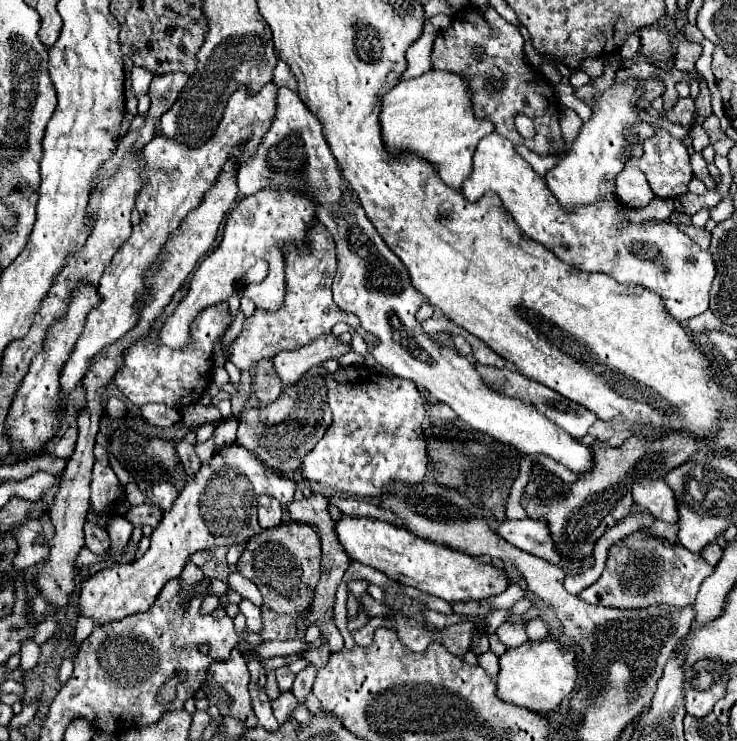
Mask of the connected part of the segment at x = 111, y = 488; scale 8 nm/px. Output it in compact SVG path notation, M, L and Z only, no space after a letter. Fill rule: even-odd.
M100 445L94 447L94 455L96 455L96 461L94 461L94 469L92 469L90 503L96 511L104 511L104 509L108 509L108 505L112 505L116 501L120 481L108 463L106 451Z

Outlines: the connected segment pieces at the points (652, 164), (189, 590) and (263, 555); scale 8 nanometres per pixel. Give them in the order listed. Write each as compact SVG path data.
M654 125L654 135L650 139L646 139L642 143L644 155L640 159L628 159L626 167L636 167L640 169L646 179L648 185L652 189L654 195L664 197L664 199L674 199L680 195L688 193L688 183L692 179L692 169L690 169L690 161L688 161L688 151L684 147L684 143L678 143L678 139L674 139L666 129L662 129L660 125Z
M188 563L188 567L184 567L184 571L182 571L182 575L180 575L180 581L182 581L182 587L184 587L180 595L182 595L184 599L192 597L196 585L198 585L202 579L204 579L204 573L202 573L194 563Z
M282 523L274 529L264 529L246 543L244 553L238 559L238 571L254 581L264 597L262 639L304 639L304 625L296 619L312 601L314 587L320 579L320 555L320 539L316 531L304 523Z

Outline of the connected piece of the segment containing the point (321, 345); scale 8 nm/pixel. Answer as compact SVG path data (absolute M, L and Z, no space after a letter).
M328 333L318 337L306 347L300 347L294 351L280 351L278 355L272 357L272 363L278 379L282 381L282 387L290 387L312 367L320 365L326 359L336 359L348 351L350 351L350 345L342 345L338 337Z

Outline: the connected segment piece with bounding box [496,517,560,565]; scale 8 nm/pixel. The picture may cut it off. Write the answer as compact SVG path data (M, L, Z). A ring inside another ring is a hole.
M522 519L522 521L504 521L496 529L496 533L506 539L510 545L528 551L536 557L542 557L550 563L560 565L560 555L556 555L556 549L552 549L552 539L548 537L546 523L540 523L540 519Z

